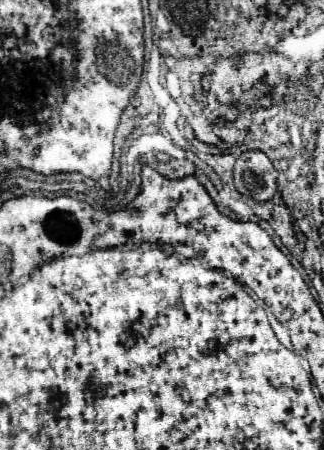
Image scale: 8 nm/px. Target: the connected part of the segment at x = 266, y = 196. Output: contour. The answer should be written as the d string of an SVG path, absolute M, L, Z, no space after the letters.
M259 150L243 152L233 168L235 188L255 202L267 202L277 194L277 170Z

